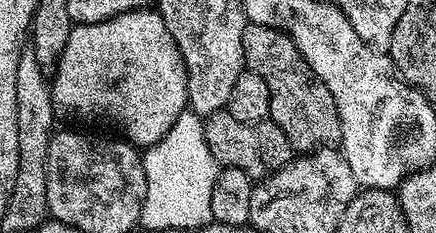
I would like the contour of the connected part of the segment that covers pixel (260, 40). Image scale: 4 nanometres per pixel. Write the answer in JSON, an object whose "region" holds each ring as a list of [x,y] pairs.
{"region":[[[247,23],[244,30],[246,68],[260,74],[268,82],[270,95],[269,119],[273,120],[299,153],[309,154],[319,148],[334,146],[341,141],[342,130],[336,102],[328,86],[314,79],[314,72],[296,50],[292,38],[278,28]]]}

